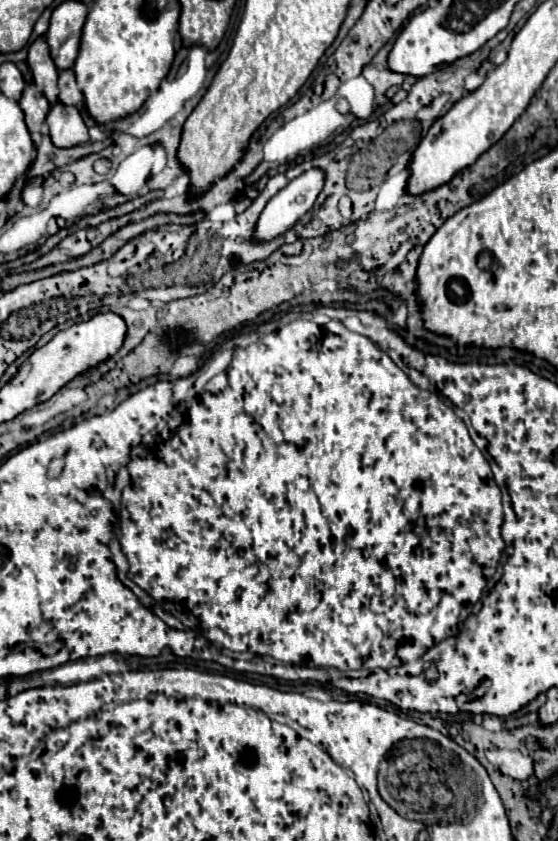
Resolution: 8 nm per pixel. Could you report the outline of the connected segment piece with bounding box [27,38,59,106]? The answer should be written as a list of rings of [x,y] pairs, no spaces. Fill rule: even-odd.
[[[43,38],[35,40],[29,46],[27,64],[33,72],[35,84],[45,90],[45,98],[49,98],[49,104],[53,106],[57,102],[57,76],[59,76],[59,70],[55,68],[55,64],[51,60],[51,54],[49,54],[49,46]]]

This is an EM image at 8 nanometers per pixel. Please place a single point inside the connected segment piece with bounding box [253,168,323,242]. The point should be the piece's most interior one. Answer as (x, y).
(283, 211)

